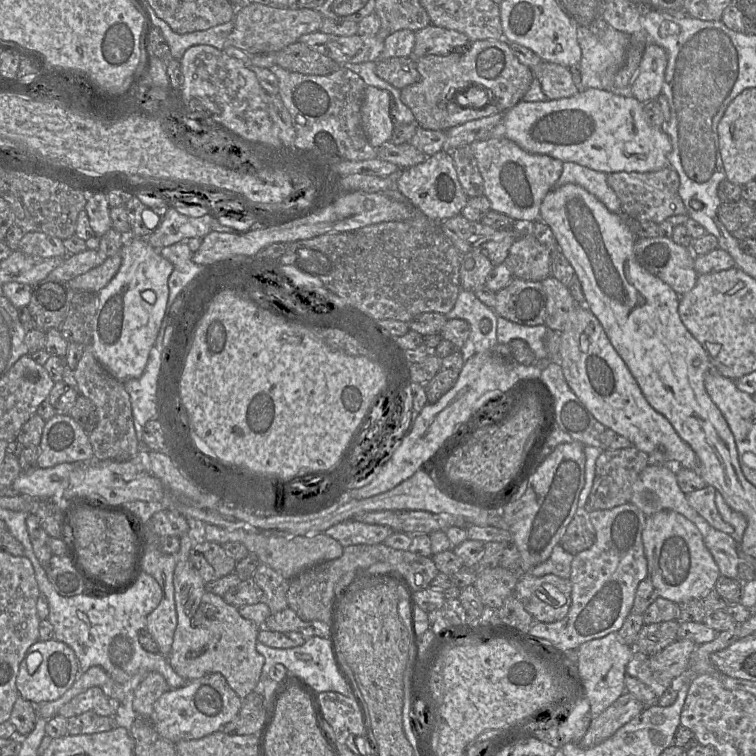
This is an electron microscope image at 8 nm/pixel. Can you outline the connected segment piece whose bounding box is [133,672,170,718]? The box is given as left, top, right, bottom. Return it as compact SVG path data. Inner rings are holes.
M149 672L134 693L133 710L140 717L150 718L155 701L170 688L158 672Z

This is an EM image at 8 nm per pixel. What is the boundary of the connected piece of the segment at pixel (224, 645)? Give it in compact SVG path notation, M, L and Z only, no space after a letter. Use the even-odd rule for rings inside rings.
M188 520L190 530L180 537L173 574L177 626L171 651L167 659L174 671L187 681L208 673L220 673L228 685L242 699L238 715L221 729L228 735L248 735L260 731L265 724L268 707L262 695L254 692L260 681L264 656L256 650L260 626L243 618L238 608L225 602L222 596L206 589L206 583L190 564L190 551L197 541L197 527L213 525L203 521Z

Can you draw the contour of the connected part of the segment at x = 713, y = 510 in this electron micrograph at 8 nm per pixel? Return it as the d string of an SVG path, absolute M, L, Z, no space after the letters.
M706 485L700 490L686 494L689 505L697 511L713 528L721 532L733 535L734 528L725 522L715 504L716 489Z

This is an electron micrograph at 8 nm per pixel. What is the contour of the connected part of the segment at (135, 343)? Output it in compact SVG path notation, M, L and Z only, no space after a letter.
M127 236L120 251L122 262L118 272L97 294L91 349L111 376L126 382L139 378L145 370L166 312L168 278L173 265L146 239Z

